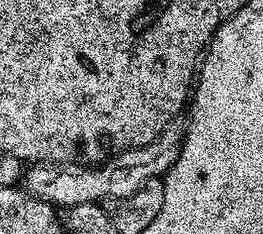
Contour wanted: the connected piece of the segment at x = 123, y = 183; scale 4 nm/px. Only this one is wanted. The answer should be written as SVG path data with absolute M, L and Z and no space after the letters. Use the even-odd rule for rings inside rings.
M181 122L169 123L148 145L129 147L118 155L97 165L34 165L25 172L24 187L38 199L53 203L60 209L69 209L85 203L105 204L105 199L117 201L132 197L148 181L162 179L176 161L182 148L184 127Z

